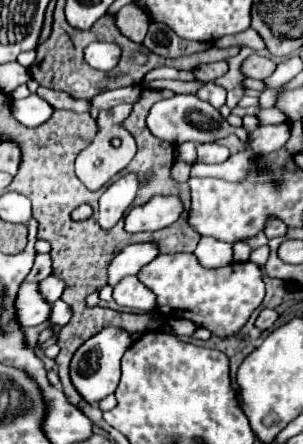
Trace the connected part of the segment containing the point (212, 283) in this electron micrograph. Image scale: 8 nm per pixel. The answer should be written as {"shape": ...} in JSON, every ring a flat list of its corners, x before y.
{"shape":[[194,253,158,255,138,271,138,279,156,295,156,311,160,315,190,319,220,337,238,333,264,299,264,281,258,265,232,263,220,269,206,269]]}

